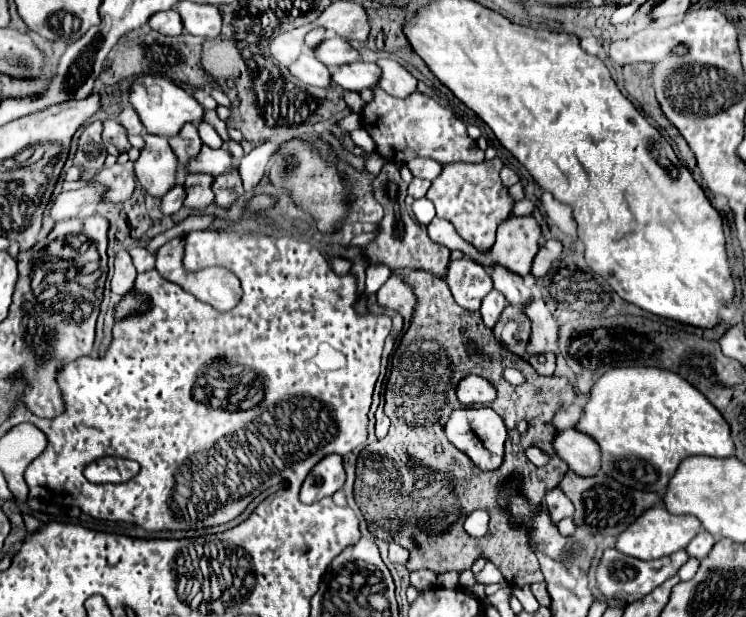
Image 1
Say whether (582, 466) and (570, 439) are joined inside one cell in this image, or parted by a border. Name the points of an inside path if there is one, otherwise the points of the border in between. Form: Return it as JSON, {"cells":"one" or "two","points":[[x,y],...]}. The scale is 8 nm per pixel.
{"cells":"one","points":[[577,450]]}

